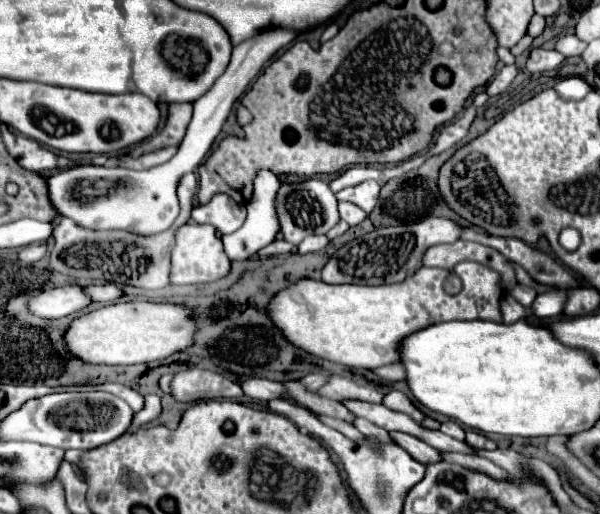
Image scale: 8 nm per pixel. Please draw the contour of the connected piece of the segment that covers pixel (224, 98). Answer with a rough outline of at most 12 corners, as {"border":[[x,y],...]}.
{"border":[[271,30],[233,48],[159,166],[77,166],[47,178],[61,216],[153,234],[179,212],[179,180],[209,154],[233,102],[295,40]]}

